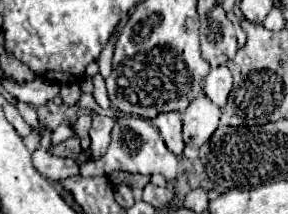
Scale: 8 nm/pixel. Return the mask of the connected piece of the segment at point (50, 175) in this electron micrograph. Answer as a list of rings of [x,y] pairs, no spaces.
[[[43,127],[41,131],[41,147],[33,153],[33,167],[45,175],[51,181],[57,179],[65,179],[69,175],[79,173],[79,167],[73,159],[61,159],[61,157],[53,157],[49,153],[49,145],[51,145],[51,129]]]

